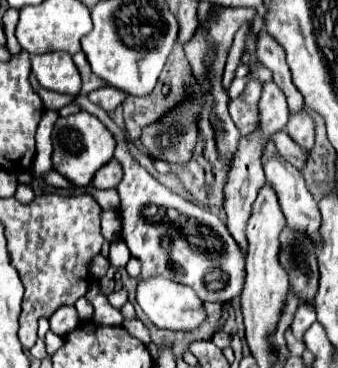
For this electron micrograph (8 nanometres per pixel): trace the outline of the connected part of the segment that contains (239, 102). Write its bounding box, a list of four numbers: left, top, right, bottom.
[230,79,262,135]

